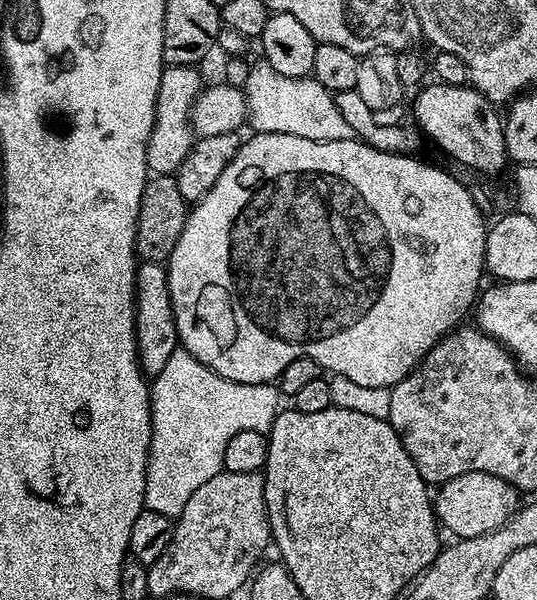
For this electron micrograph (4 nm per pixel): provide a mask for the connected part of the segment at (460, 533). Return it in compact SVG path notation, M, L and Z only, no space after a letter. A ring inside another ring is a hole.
M468 472L441 483L433 495L435 515L443 527L454 533L455 539L484 536L509 520L520 505L519 491L500 476L488 472Z

